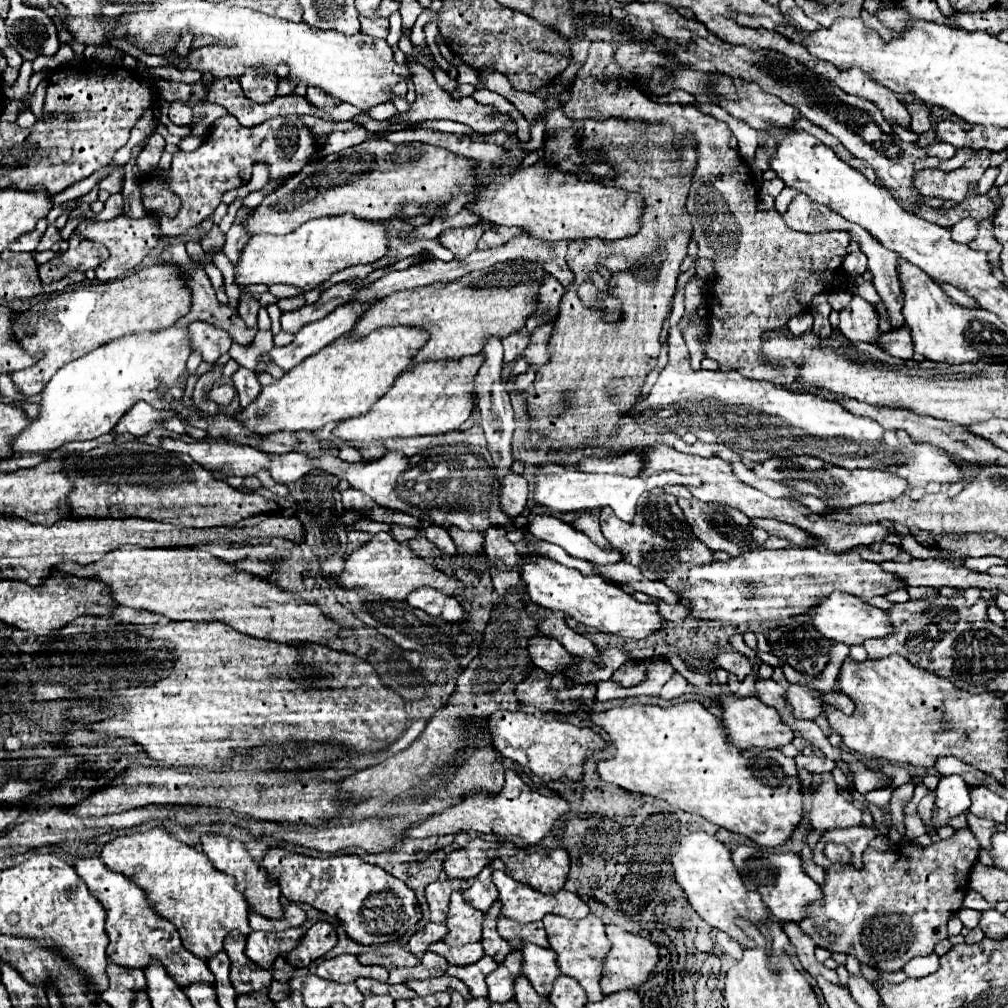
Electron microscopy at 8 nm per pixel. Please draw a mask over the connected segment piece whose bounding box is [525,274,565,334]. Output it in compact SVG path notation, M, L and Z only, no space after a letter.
M547 274L541 290L539 290L539 310L527 320L527 332L531 334L539 324L545 324L545 322L555 322L555 316L559 316L559 304L561 304L561 298L563 298L563 292L565 288L553 278Z

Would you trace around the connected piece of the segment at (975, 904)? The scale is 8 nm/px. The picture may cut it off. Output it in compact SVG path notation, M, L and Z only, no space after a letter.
M968 891L965 894L965 898L963 900L963 908L974 909L977 911L985 911L989 908L994 908L995 905L991 906L987 901L985 901L980 894L975 891Z

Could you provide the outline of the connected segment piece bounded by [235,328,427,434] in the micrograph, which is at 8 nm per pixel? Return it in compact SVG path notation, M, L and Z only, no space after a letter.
M381 328L379 332L371 332L371 336L363 336L363 340L347 340L347 336L341 336L327 348L321 348L319 354L299 362L281 380L275 380L273 384L265 386L261 396L251 406L241 410L241 414L235 420L259 434L269 434L275 430L315 432L327 422L343 422L347 418L361 416L369 412L369 408L379 400L379 396L383 396L391 388L395 378L399 378L405 372L405 368L411 364L411 356L415 356L415 352L419 352L419 348L423 348L425 342L427 332L423 332L423 328Z

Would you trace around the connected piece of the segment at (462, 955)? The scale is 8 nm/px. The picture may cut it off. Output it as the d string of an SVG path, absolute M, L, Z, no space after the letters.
M433 942L429 946L431 952L443 956L449 964L453 966L465 966L465 964L475 964L483 958L483 946L481 942L473 942L473 944L465 944L465 946L459 946L459 948L453 948L453 946L447 946L445 942Z

